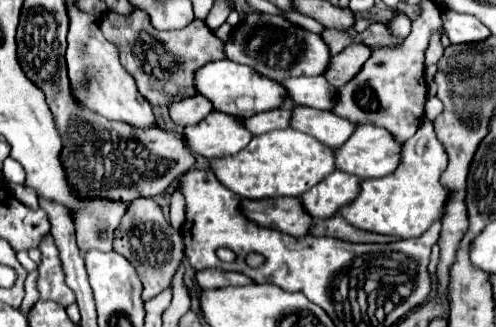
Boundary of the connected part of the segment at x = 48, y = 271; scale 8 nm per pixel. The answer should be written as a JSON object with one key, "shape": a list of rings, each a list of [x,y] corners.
{"shape":[[[50,232],[46,236],[42,236],[40,252],[42,252],[42,262],[38,266],[40,300],[54,300],[54,302],[62,304],[64,308],[68,308],[76,300],[74,300],[74,292],[70,292],[70,288],[64,284],[66,274],[62,272],[62,264],[58,262],[58,248],[56,248]]]}

